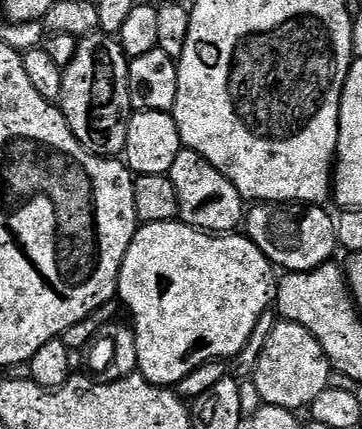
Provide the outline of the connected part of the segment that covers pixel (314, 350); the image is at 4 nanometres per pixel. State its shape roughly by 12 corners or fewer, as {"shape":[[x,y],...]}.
{"shape":[[271,327],[252,380],[264,405],[306,411],[331,388],[312,331]]}

